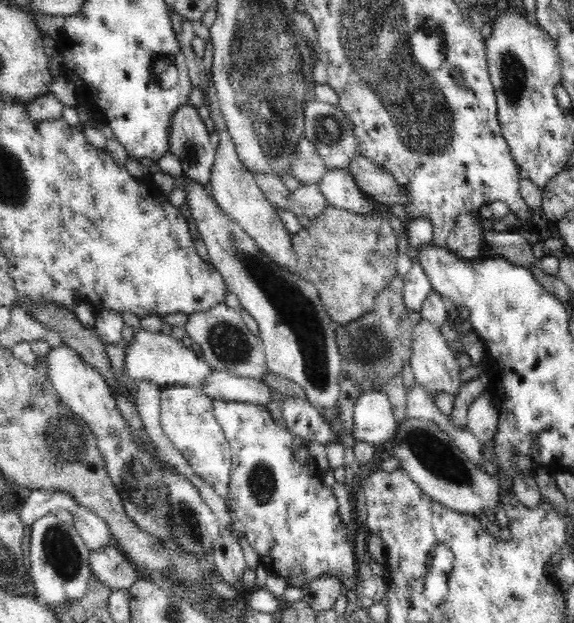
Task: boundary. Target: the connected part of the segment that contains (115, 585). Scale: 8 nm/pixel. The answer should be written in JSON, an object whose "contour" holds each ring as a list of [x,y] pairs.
{"contour":[[[115,544],[90,552],[89,562],[91,573],[96,574],[110,591],[128,590],[138,581],[138,570]]]}

